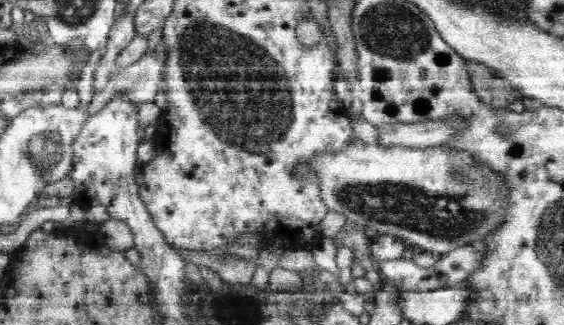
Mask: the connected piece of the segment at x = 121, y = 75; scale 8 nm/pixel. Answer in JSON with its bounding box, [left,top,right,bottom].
[88,47,166,116]

